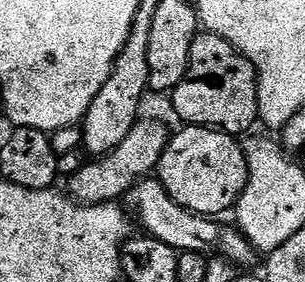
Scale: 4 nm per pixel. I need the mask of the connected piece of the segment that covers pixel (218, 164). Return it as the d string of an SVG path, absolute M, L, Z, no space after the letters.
M185 125L182 128L182 131L178 135L176 132L166 145L155 172L156 178L161 180L169 196L179 205L183 205L183 209L191 209L206 217L221 217L224 216L221 215L224 211L232 212L249 180L244 146L226 131L217 131L213 127Z

